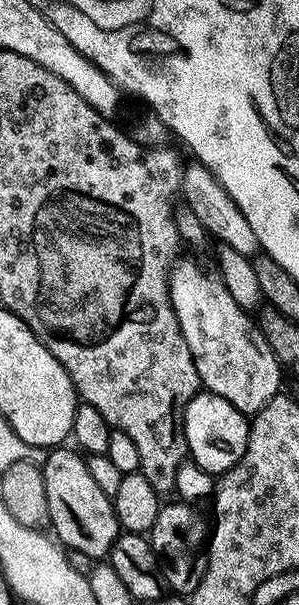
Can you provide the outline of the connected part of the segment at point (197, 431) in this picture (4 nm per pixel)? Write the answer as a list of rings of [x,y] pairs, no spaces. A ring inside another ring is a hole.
[[[207,390],[199,391],[184,409],[184,432],[189,457],[207,475],[221,476],[240,461],[249,438],[249,419],[224,398]]]

